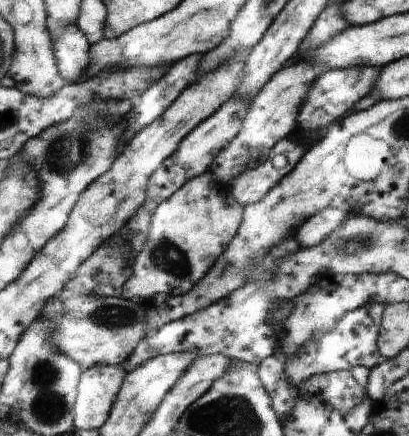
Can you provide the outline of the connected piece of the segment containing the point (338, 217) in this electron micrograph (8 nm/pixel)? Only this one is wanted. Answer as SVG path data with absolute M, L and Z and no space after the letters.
M330 206L314 214L308 221L304 221L296 232L296 240L300 247L314 248L330 237L344 224L346 213Z

